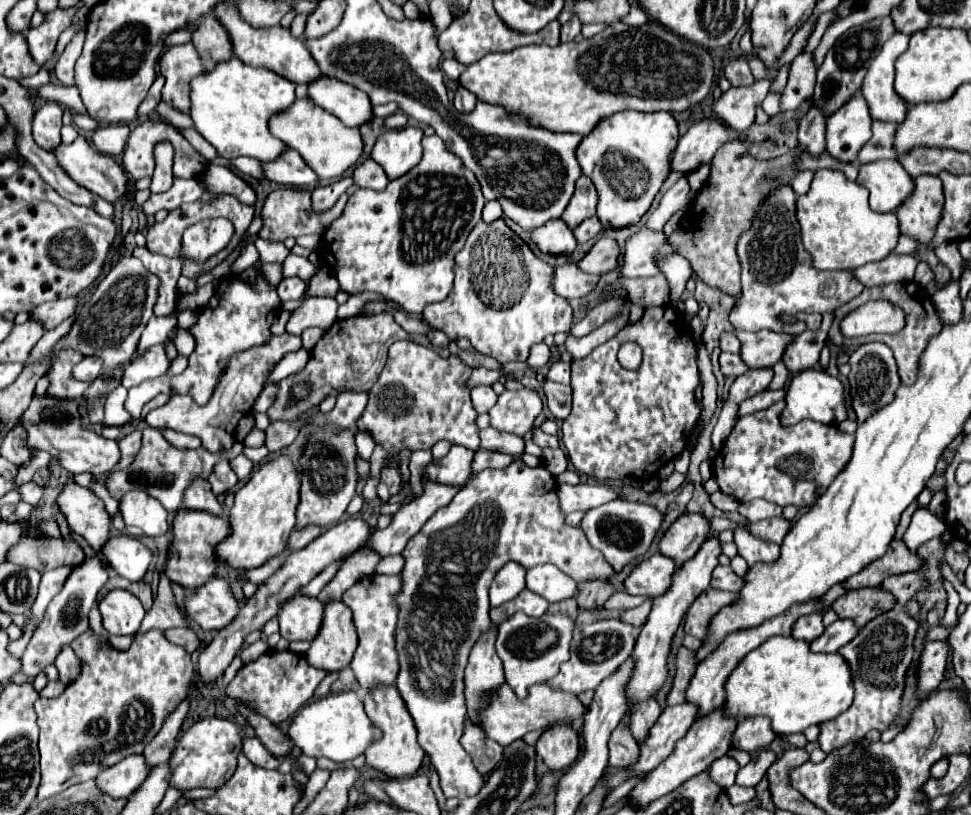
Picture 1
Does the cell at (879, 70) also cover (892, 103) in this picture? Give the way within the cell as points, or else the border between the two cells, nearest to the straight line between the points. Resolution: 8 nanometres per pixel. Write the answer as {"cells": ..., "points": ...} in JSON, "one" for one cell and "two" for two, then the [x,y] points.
{"cells":"one","points":[[886,87]]}

